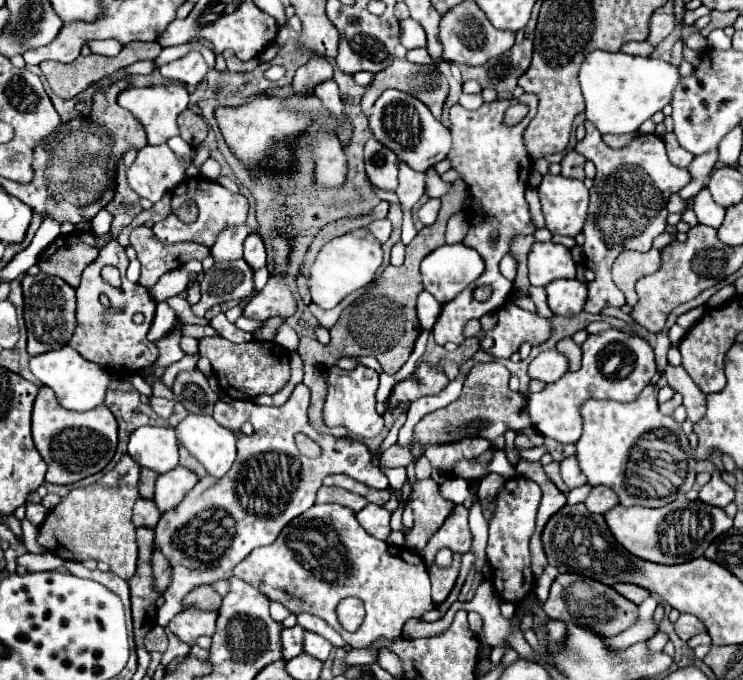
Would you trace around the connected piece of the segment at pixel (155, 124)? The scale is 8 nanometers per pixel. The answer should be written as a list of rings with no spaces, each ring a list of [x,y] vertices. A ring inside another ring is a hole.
[[[158,84],[158,86],[146,86],[146,88],[128,88],[118,94],[118,104],[140,118],[140,122],[148,134],[148,144],[164,144],[168,138],[178,136],[176,118],[182,110],[188,108],[188,90],[182,84]]]

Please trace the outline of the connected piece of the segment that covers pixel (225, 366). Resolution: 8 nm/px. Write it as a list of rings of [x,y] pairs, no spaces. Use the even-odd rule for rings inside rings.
[[[214,336],[200,340],[200,354],[212,362],[220,390],[234,400],[252,400],[260,394],[276,394],[290,380],[290,352],[276,342],[252,340],[246,344],[234,344],[222,336]]]

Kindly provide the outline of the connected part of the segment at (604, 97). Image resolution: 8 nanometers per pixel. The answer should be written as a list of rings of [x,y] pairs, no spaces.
[[[592,50],[578,72],[578,84],[586,100],[586,118],[602,134],[638,132],[640,124],[660,112],[672,100],[672,90],[680,82],[678,68],[658,60],[628,56],[622,52]]]

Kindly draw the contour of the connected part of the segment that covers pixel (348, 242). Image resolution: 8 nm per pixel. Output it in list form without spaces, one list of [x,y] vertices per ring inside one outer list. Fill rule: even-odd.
[[[358,228],[336,240],[330,240],[328,244],[322,246],[322,250],[318,252],[318,256],[310,268],[308,290],[310,290],[312,302],[324,310],[334,308],[348,294],[368,286],[374,280],[380,264],[382,264],[382,246],[370,234],[368,228]]]

